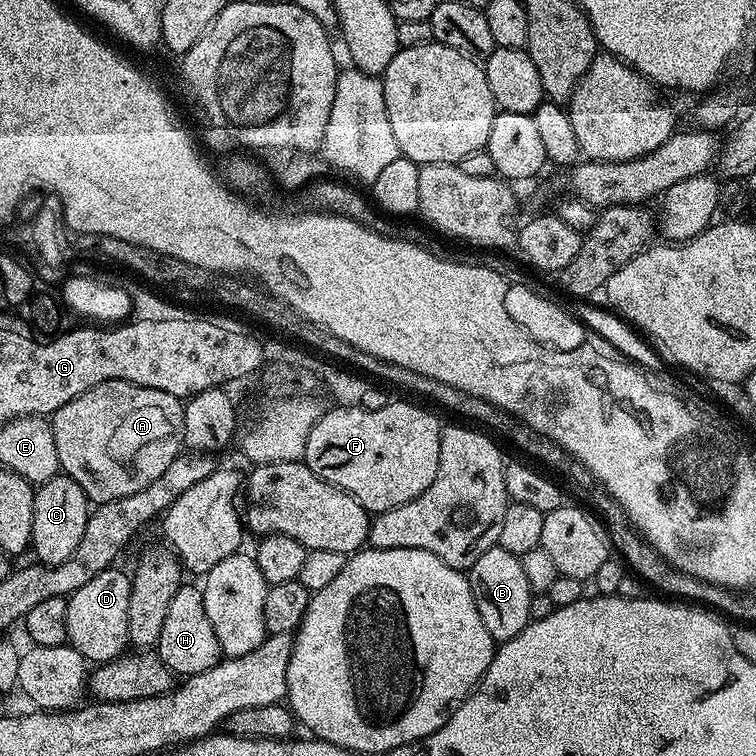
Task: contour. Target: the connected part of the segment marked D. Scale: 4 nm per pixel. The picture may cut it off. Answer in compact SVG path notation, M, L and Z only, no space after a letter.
M113 566L90 578L86 586L78 586L78 590L67 597L67 643L93 665L106 664L125 655L129 647L126 614L130 607L131 589L131 575L123 572L120 566Z

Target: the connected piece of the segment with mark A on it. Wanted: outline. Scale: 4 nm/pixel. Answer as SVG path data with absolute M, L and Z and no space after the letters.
M107 380L90 390L86 390L82 394L78 394L73 400L66 402L66 406L62 406L59 410L52 413L50 423L54 430L54 446L58 449L60 472L63 475L74 478L74 482L78 482L78 486L82 486L82 490L87 494L89 501L93 505L114 502L114 498L130 498L130 494L138 494L138 490L150 486L150 482L154 482L154 478L161 476L166 471L166 466L170 466L170 462L174 462L174 458L180 455L182 449L185 447L184 404L181 397L174 394L166 394L166 390L154 390L146 386L131 384L125 380Z

